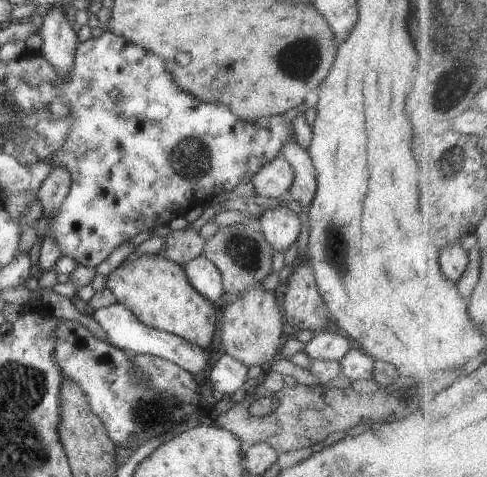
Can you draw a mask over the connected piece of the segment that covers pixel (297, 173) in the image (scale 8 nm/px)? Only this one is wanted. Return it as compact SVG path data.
M284 142L282 146L286 148L284 158L292 166L292 172L294 172L294 182L287 196L303 206L309 206L316 196L317 189L316 169L312 157L296 142Z

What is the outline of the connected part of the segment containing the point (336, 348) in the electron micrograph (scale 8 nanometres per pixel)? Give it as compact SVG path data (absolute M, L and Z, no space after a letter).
M329 331L317 332L310 342L305 345L304 353L311 360L325 360L330 362L340 362L351 349L348 338Z

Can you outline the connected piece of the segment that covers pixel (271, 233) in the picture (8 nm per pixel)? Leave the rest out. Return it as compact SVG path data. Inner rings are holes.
M287 205L266 209L259 220L259 229L264 233L266 242L276 252L285 252L300 236L302 220L299 214Z

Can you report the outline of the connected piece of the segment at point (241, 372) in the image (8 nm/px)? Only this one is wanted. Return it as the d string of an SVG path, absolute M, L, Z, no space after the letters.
M226 354L212 366L210 384L220 398L233 395L248 381L248 366Z

